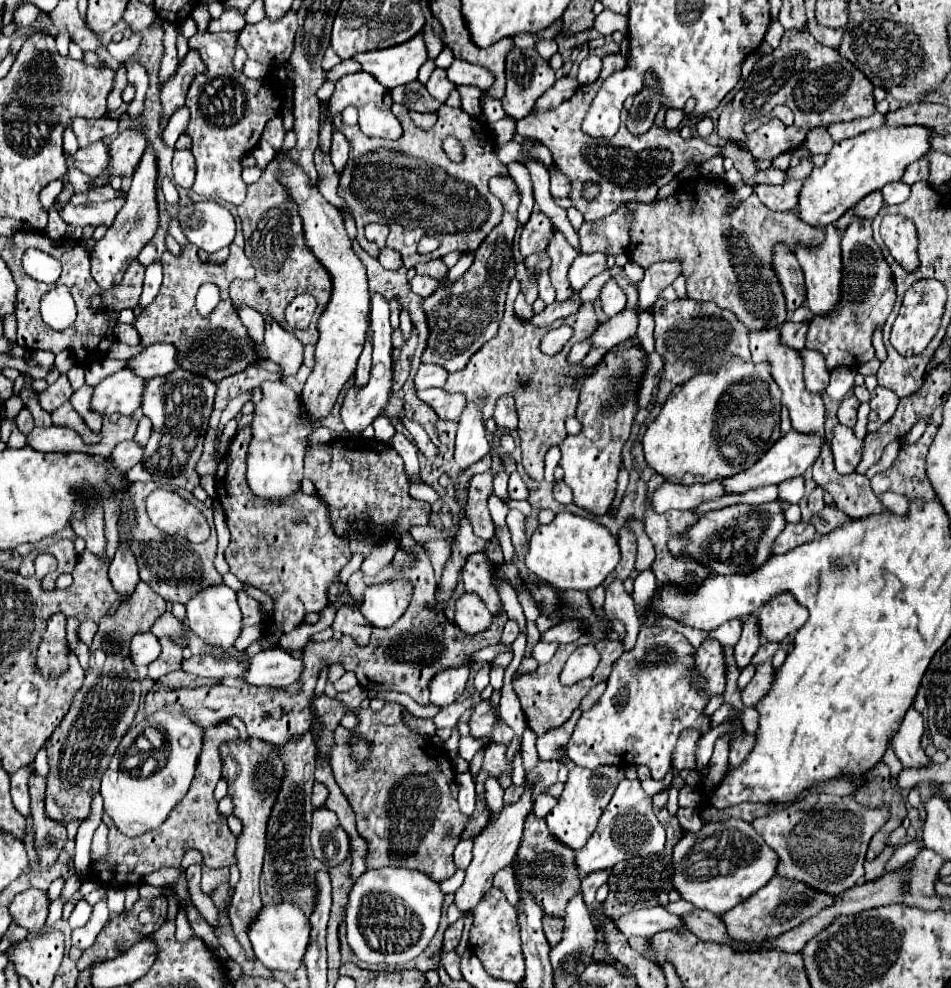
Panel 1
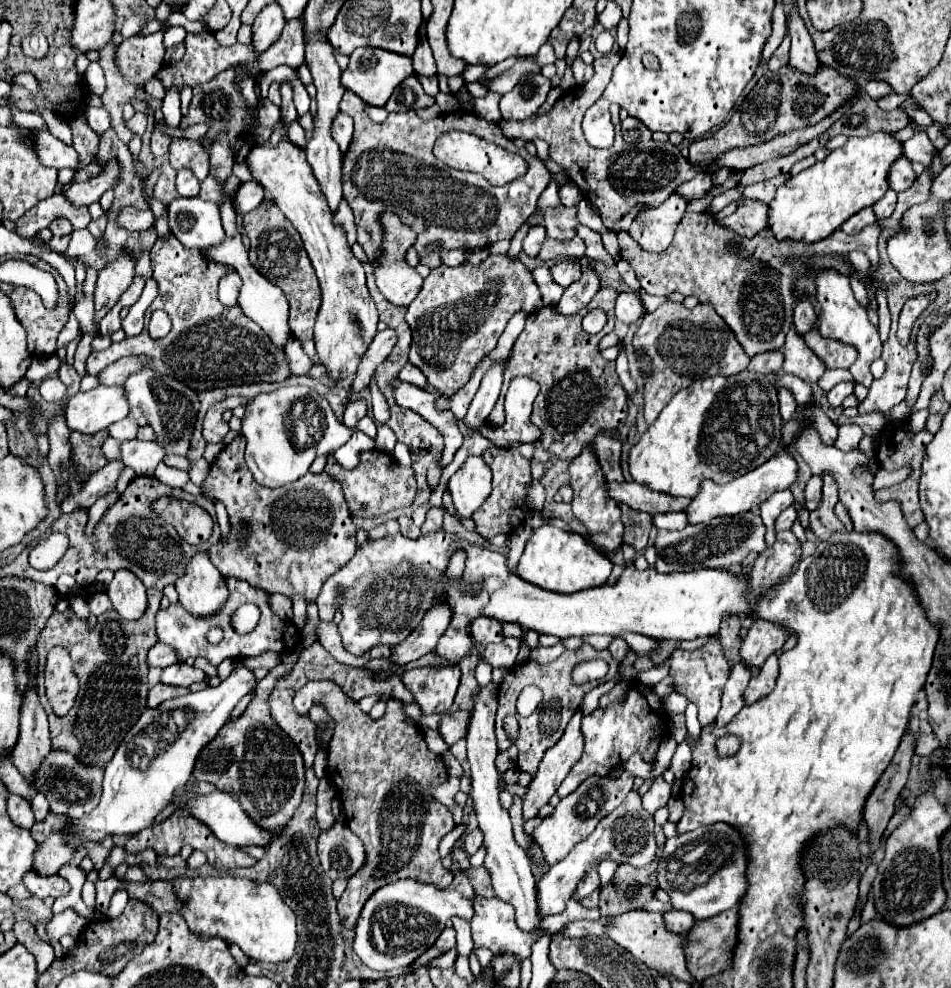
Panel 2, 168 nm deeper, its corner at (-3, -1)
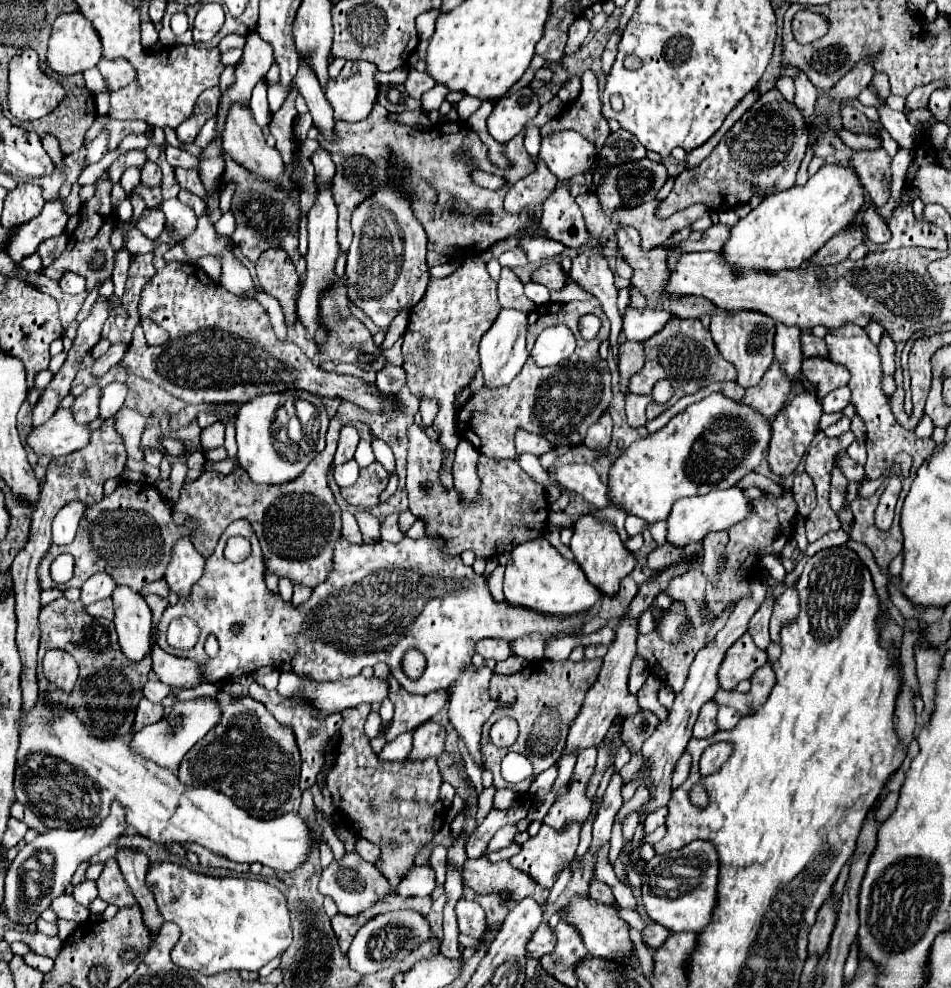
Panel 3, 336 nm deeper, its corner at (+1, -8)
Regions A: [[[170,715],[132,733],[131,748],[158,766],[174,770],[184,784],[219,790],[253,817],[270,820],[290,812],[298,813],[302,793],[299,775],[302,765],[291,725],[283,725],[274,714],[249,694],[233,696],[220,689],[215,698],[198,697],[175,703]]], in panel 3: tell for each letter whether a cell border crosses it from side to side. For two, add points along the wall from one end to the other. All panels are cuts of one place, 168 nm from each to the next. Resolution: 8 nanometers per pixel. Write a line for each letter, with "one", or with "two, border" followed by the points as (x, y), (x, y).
A: two, border (215, 697), (217, 705), (221, 710), (218, 722), (182, 758), (176, 771)

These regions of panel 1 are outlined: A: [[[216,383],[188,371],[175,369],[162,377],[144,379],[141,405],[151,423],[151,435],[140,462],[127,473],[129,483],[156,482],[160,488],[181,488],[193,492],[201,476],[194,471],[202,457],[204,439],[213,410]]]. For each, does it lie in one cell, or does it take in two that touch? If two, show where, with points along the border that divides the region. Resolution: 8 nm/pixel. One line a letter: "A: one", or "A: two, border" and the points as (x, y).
A: one

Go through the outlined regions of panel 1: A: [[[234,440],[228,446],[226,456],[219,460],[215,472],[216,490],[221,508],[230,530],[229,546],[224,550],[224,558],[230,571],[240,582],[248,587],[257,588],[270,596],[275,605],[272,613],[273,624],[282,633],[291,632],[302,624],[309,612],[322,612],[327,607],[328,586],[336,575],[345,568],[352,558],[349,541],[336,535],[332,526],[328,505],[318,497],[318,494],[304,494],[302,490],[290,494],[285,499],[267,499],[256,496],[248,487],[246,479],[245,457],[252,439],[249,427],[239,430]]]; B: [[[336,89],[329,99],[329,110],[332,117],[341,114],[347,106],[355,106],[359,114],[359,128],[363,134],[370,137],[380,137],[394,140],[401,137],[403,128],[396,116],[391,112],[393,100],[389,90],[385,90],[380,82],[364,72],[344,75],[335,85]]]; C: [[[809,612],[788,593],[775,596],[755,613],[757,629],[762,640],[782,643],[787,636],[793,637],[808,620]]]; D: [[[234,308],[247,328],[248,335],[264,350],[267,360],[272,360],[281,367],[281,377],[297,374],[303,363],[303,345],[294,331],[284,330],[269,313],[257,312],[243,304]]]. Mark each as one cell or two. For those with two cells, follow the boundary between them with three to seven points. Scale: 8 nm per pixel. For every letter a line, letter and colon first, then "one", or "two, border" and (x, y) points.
A: one
B: one
C: one
D: two, border (263, 313), (264, 331), (262, 347)

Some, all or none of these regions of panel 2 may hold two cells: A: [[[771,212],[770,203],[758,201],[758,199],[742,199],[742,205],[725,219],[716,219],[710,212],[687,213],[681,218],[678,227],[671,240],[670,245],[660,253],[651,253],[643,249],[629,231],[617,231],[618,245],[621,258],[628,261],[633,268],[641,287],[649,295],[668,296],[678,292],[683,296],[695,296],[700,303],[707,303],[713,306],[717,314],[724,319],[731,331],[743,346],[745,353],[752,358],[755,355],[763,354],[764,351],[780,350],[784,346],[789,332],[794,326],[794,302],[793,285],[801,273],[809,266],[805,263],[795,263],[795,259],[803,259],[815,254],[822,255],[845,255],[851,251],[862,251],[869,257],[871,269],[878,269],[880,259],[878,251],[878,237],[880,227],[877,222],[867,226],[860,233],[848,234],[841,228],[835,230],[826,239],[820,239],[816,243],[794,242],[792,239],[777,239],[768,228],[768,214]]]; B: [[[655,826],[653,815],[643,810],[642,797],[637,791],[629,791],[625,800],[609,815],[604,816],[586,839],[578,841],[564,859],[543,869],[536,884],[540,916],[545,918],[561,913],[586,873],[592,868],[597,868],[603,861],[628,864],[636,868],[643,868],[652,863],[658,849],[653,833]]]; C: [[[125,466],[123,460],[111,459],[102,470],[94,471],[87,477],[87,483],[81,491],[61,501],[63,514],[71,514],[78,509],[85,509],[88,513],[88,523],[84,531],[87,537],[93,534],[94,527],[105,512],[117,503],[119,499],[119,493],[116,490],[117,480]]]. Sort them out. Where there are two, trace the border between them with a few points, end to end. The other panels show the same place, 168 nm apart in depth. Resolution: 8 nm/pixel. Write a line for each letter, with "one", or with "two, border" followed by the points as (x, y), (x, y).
A: two, border (715, 220), (748, 237), (760, 228), (767, 227)
B: one
C: two, border (116, 490), (100, 496), (85, 510)

